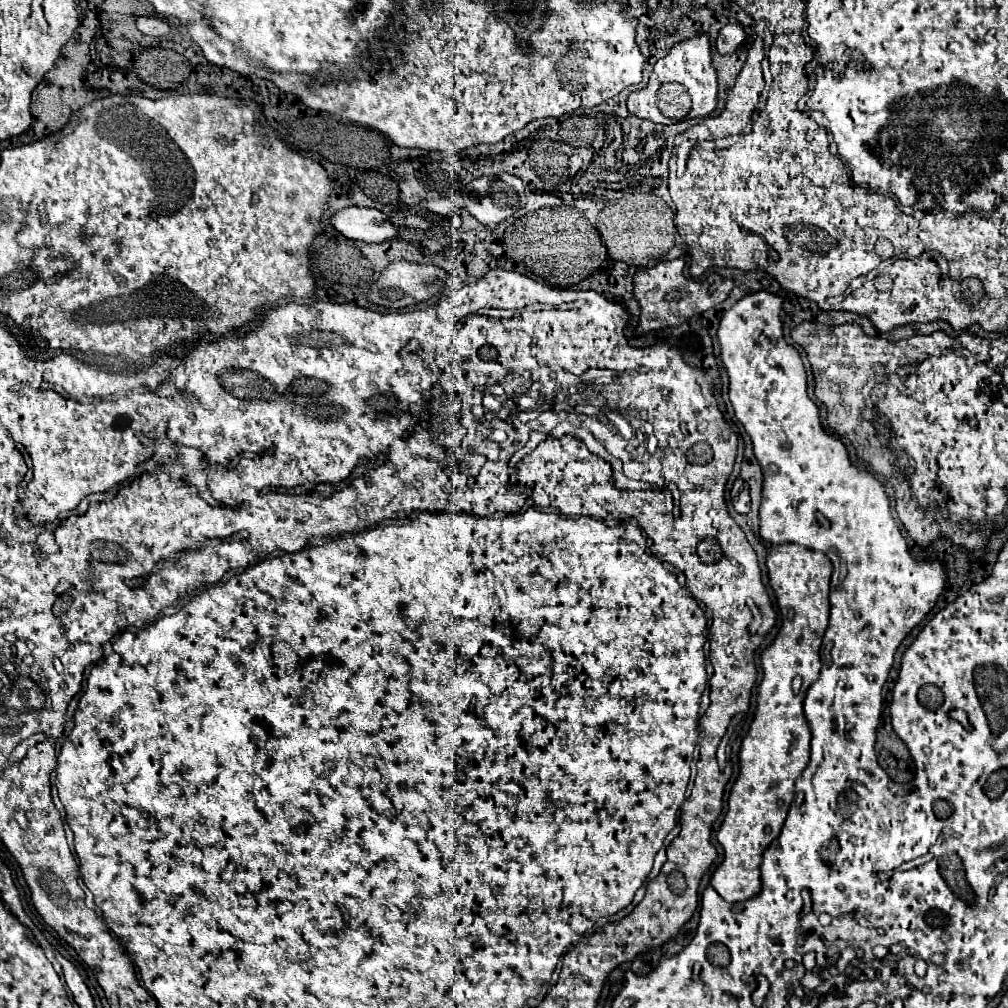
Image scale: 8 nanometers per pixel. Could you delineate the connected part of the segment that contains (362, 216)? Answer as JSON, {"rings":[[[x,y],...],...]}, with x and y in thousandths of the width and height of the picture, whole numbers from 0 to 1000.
{"rings":[[[345,204],[329,212],[327,222],[343,236],[361,240],[381,240],[393,232],[393,226],[377,208]]]}

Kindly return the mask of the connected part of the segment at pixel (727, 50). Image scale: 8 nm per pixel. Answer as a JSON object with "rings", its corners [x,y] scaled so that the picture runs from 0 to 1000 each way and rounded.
{"rings":[[[724,22],[714,30],[714,34],[710,38],[710,50],[714,54],[726,54],[738,42],[738,38],[740,38],[740,34],[738,34],[736,24],[734,22]]]}

